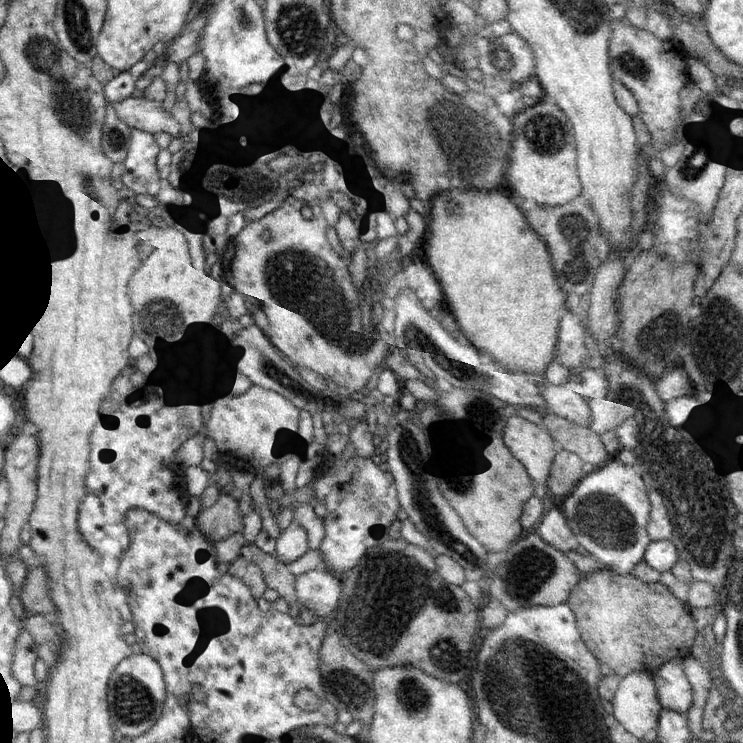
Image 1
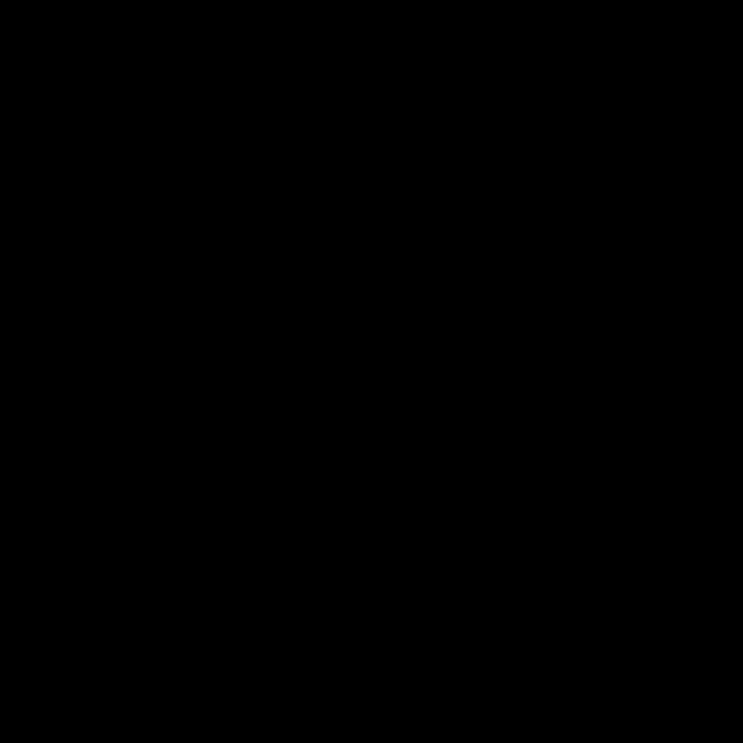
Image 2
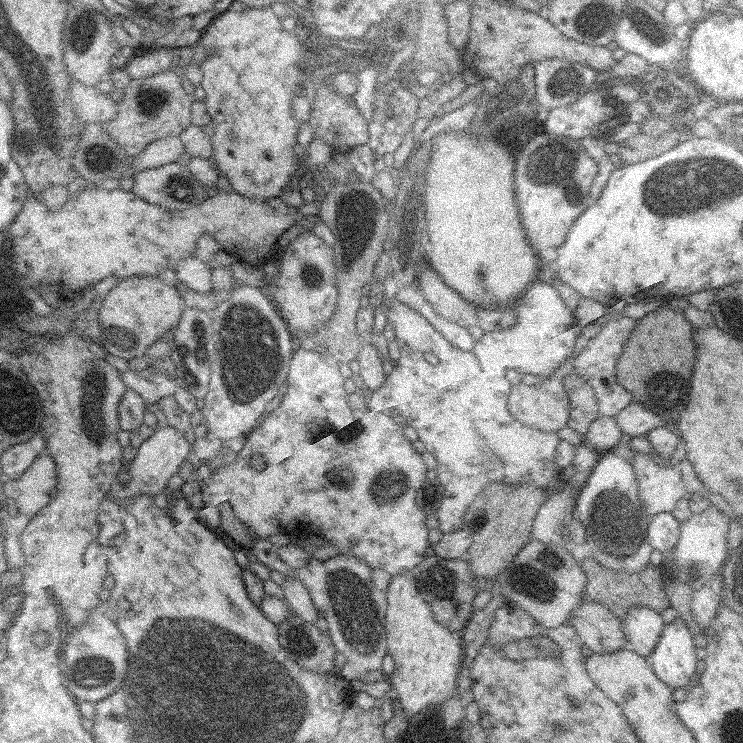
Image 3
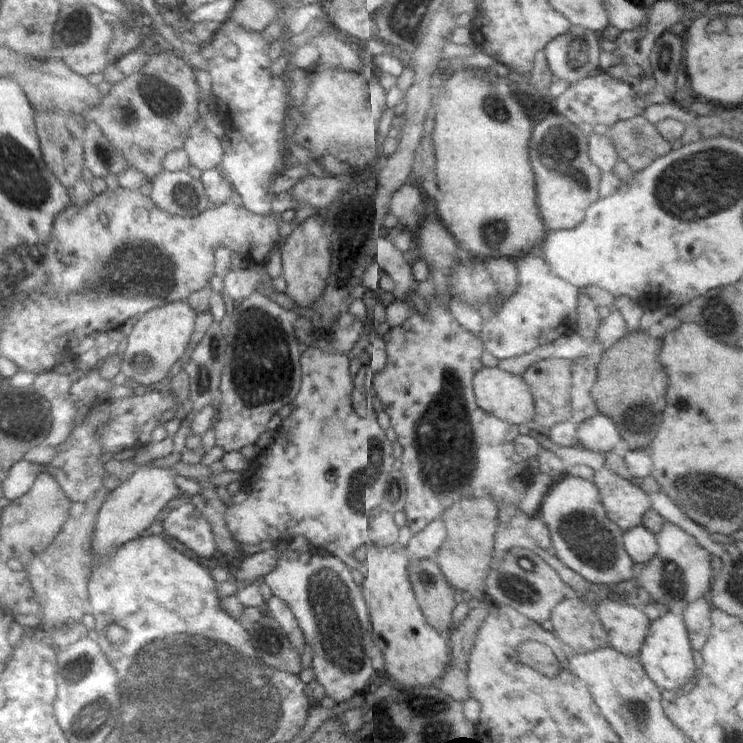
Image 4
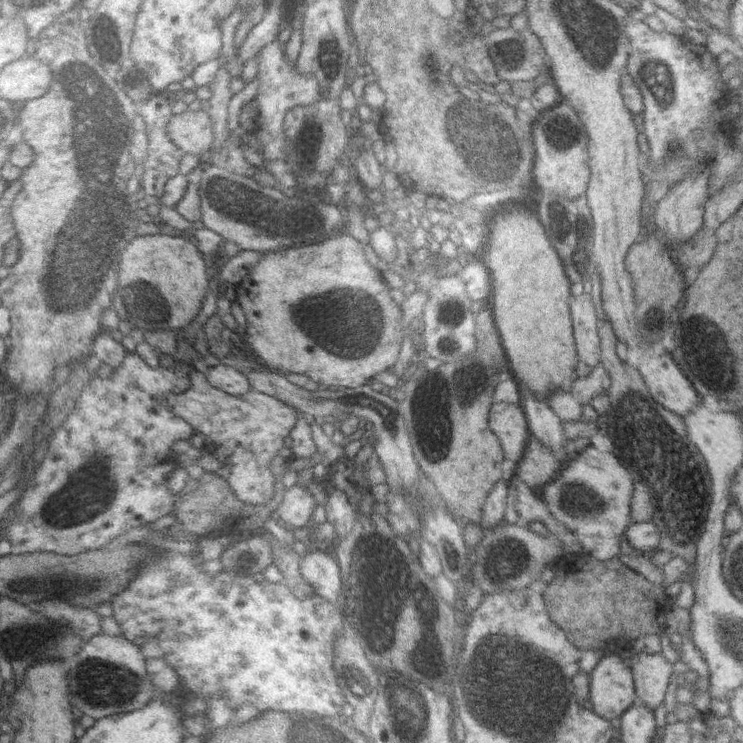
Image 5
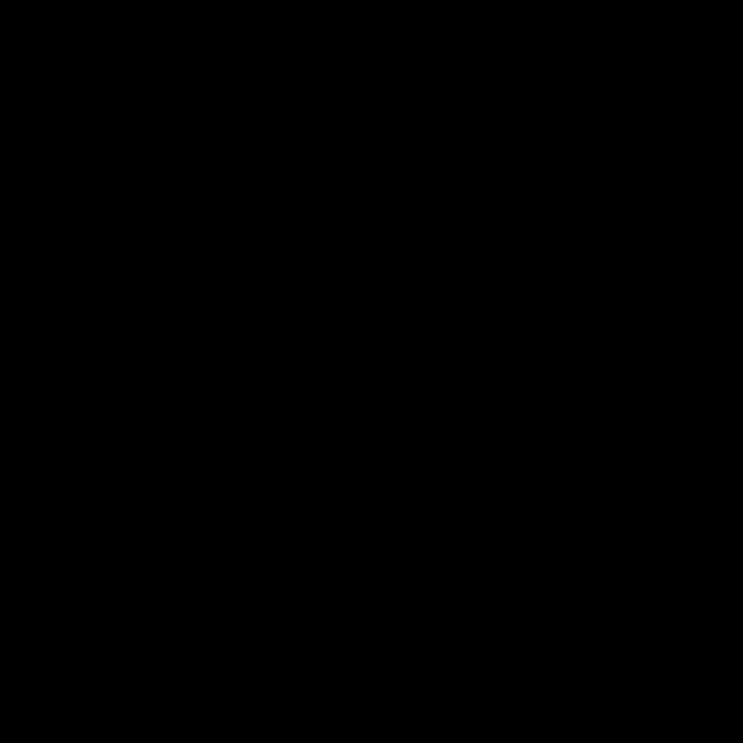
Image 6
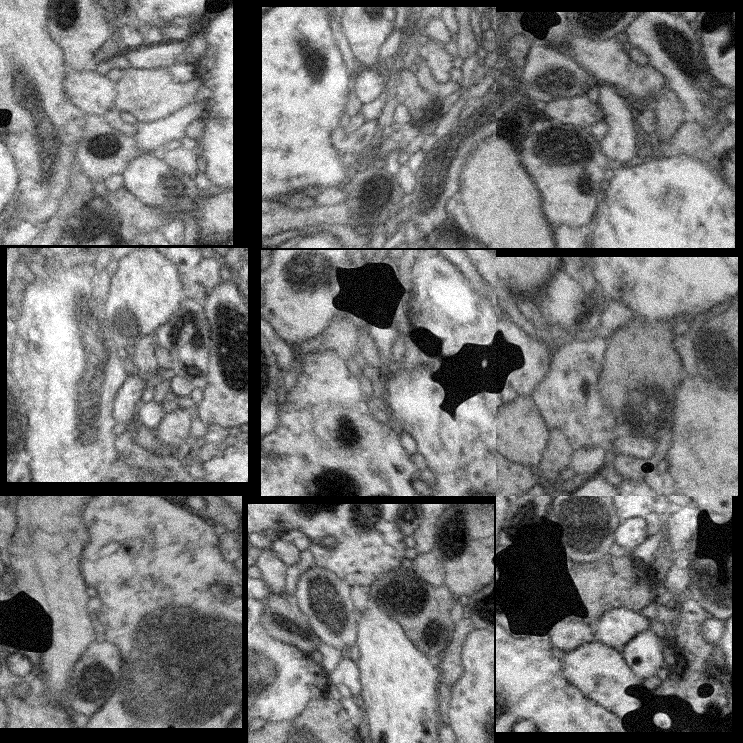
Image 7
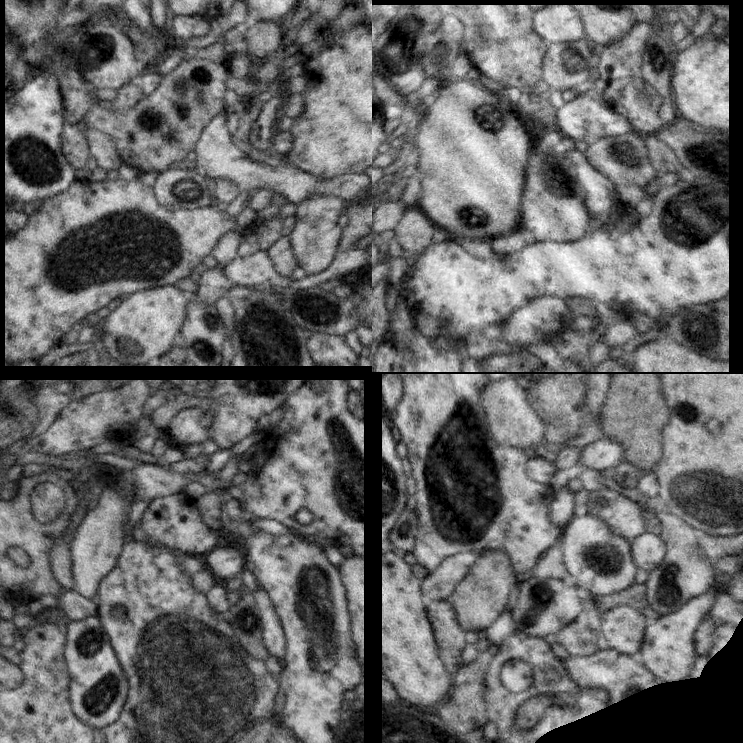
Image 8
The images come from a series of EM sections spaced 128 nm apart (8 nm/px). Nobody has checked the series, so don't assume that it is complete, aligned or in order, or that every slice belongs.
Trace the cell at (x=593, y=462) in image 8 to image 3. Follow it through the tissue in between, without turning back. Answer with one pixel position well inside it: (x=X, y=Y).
(x=635, y=420)

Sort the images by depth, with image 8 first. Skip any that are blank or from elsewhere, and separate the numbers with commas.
8, 4, 3, 7, 1, 5

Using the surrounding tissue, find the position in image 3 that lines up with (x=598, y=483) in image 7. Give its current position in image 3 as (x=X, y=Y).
(x=622, y=449)

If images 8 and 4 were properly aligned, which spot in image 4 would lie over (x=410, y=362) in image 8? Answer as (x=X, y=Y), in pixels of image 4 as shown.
(x=426, y=349)

